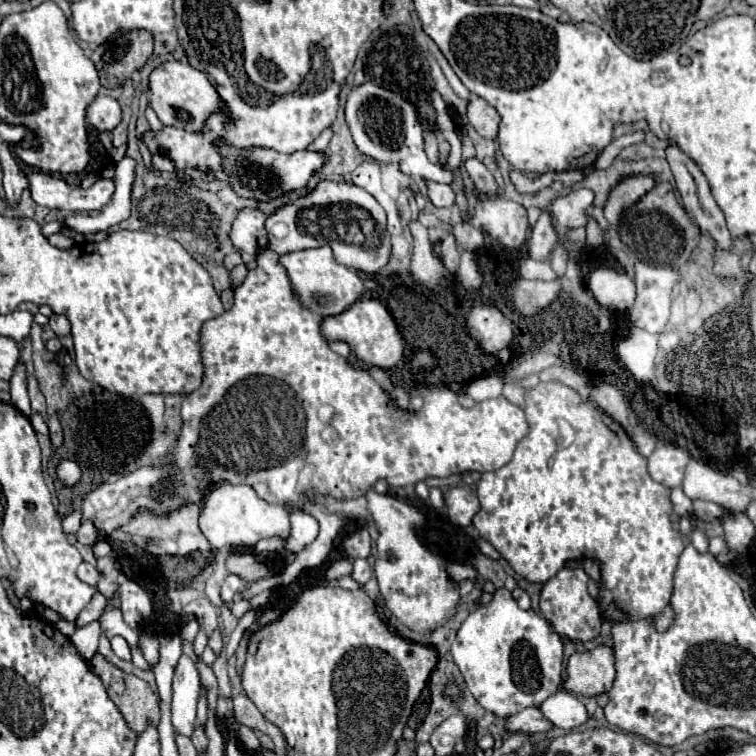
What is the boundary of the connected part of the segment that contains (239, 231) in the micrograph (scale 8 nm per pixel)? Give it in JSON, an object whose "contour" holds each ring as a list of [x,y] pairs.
{"contour":[[[243,209],[233,221],[230,239],[233,247],[239,251],[245,251],[249,255],[263,253],[269,245],[265,231],[265,215],[255,209]]]}

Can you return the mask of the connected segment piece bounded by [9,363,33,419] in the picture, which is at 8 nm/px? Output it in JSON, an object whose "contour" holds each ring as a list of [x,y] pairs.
{"contour":[[[19,363],[17,369],[15,369],[15,375],[13,379],[9,381],[11,383],[11,403],[13,407],[27,419],[31,419],[33,411],[31,411],[31,405],[29,405],[29,397],[27,397],[27,383],[25,383],[25,365]]]}

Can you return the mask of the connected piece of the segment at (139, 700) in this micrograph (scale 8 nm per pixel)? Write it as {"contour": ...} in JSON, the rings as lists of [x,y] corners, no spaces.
{"contour":[[[101,653],[93,655],[91,665],[103,679],[111,701],[121,709],[123,717],[135,733],[143,733],[149,725],[159,723],[159,697],[143,679],[117,669]]]}

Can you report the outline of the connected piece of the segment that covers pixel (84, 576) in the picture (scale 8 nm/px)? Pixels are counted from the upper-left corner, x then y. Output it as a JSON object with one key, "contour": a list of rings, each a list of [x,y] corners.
{"contour":[[[81,563],[79,565],[79,569],[77,569],[77,577],[83,581],[83,583],[87,583],[87,585],[97,585],[99,583],[99,571],[93,567],[93,565],[89,565],[89,563]]]}

